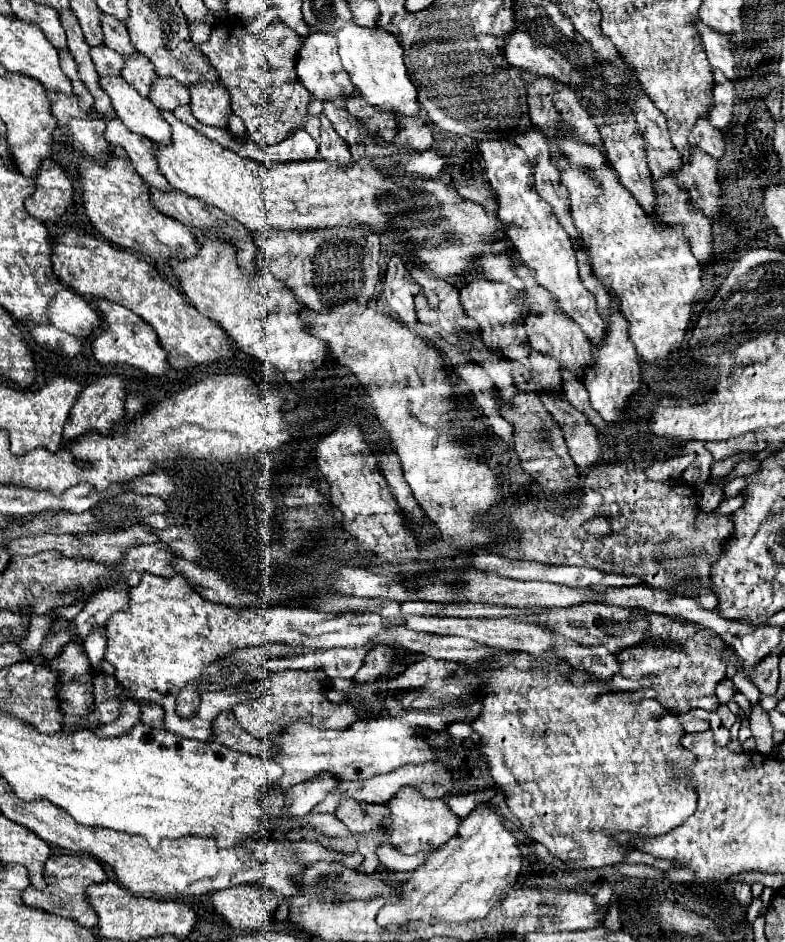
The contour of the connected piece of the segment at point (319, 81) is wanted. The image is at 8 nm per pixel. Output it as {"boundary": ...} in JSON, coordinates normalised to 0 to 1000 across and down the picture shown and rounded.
{"boundary":[[[394,28],[394,36],[383,40],[383,51],[378,55],[378,68],[376,68],[381,85],[389,89],[389,93],[396,98],[399,104],[406,106],[422,106],[429,113],[439,115],[437,102],[450,98],[450,89],[445,79],[439,79],[434,64],[429,59],[429,40],[424,34],[411,34],[404,28]]]}

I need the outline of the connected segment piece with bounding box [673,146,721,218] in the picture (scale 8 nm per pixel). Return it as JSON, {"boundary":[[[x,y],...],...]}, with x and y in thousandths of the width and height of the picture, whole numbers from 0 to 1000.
{"boundary":[[[880,155],[880,170],[870,172],[857,187],[868,200],[880,204],[883,221],[896,223],[903,231],[916,229],[918,202],[913,197],[913,172],[903,163]]]}

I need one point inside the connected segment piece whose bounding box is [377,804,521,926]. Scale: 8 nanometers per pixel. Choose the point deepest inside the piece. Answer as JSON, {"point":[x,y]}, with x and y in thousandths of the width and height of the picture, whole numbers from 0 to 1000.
{"point":[589,935]}

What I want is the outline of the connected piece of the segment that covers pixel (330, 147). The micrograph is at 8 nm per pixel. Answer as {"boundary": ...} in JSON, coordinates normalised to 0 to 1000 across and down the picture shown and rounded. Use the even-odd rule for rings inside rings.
{"boundary":[[[409,121],[409,155],[406,155],[406,166],[419,168],[424,172],[445,172],[445,155],[439,149],[432,146],[432,142],[424,138],[422,130]]]}

